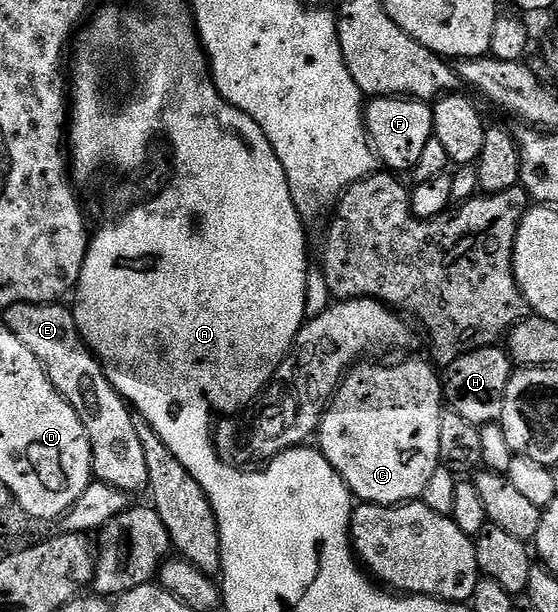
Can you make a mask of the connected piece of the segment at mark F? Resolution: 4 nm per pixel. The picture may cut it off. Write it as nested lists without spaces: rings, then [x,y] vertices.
[[[373,98],[366,103],[365,121],[367,123],[367,136],[375,148],[378,161],[383,162],[388,171],[410,172],[421,160],[421,151],[425,144],[433,137],[433,112],[431,106],[419,102],[415,98]]]

